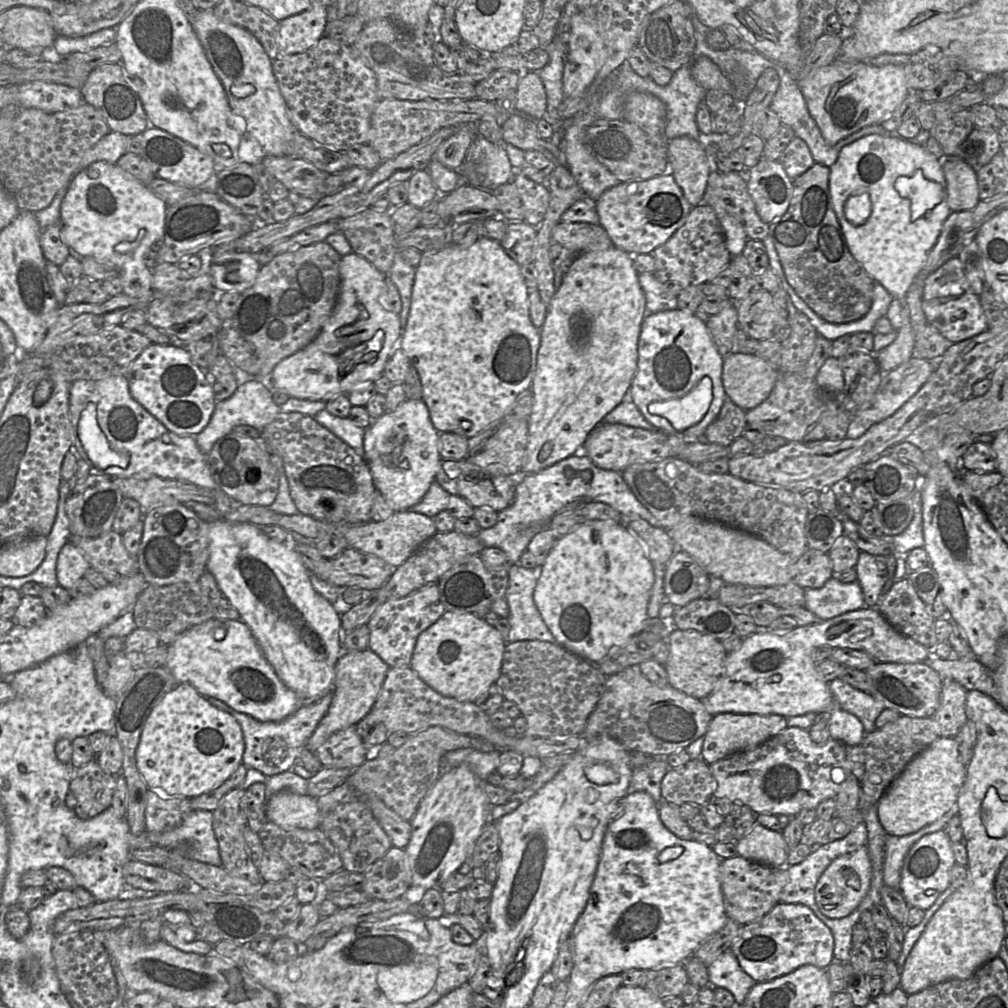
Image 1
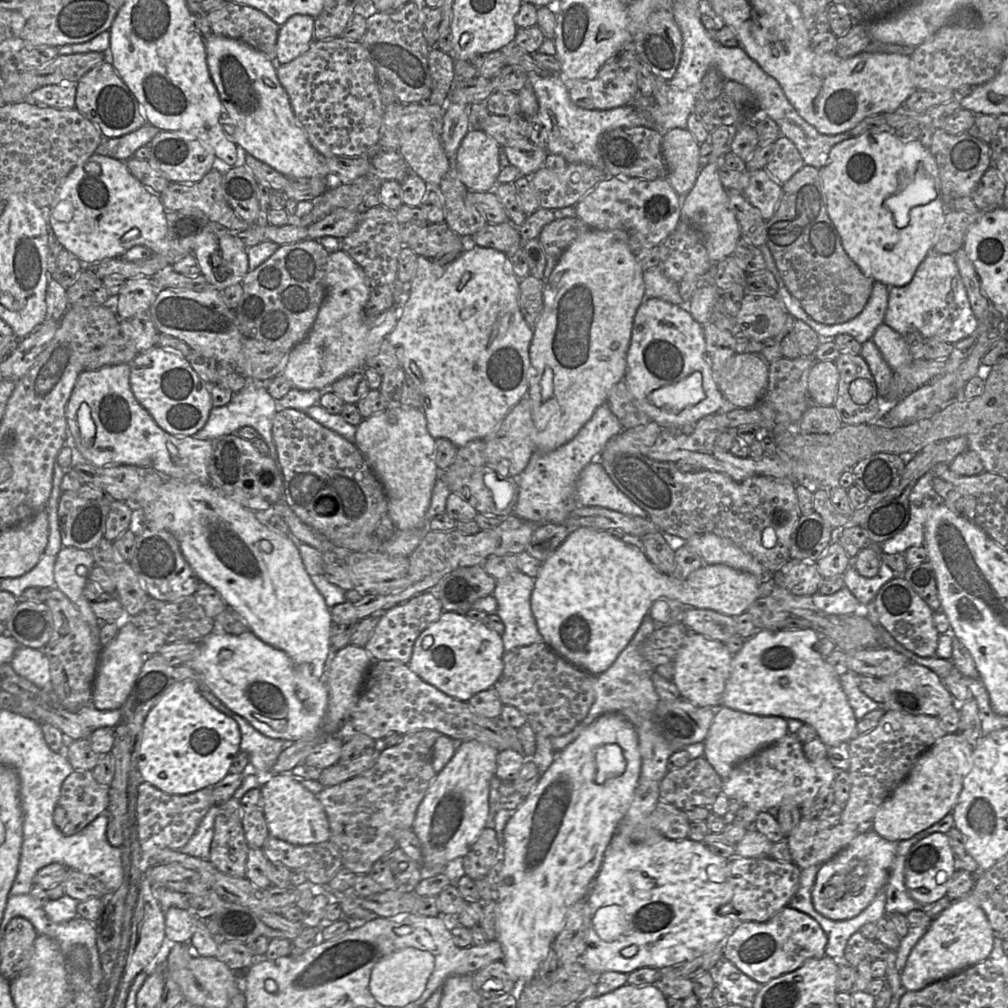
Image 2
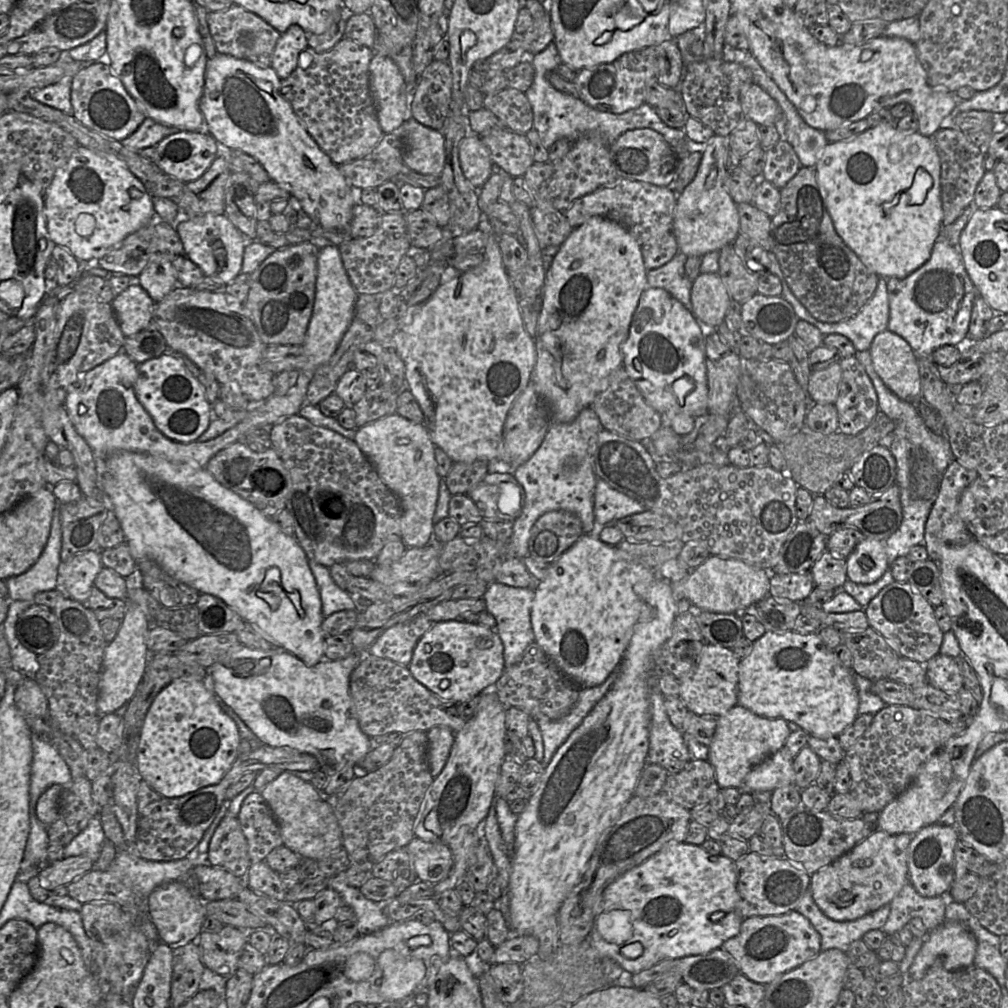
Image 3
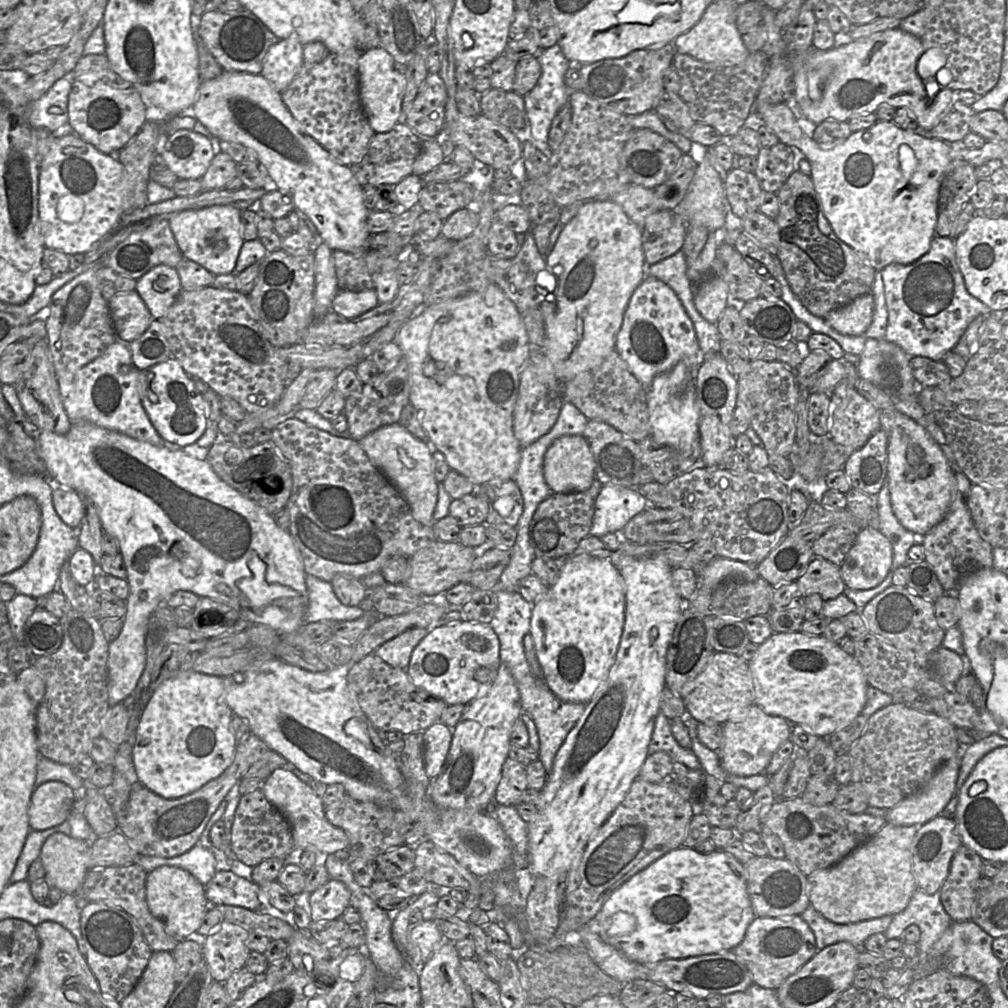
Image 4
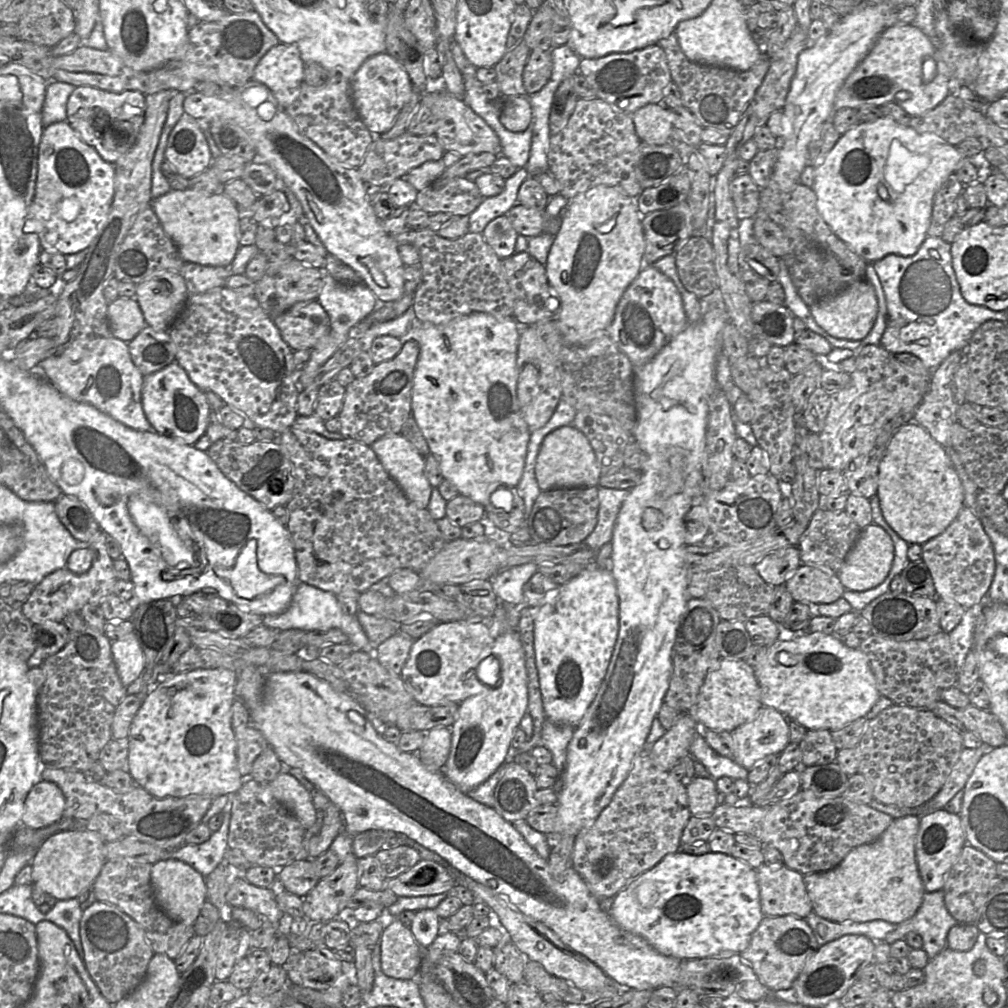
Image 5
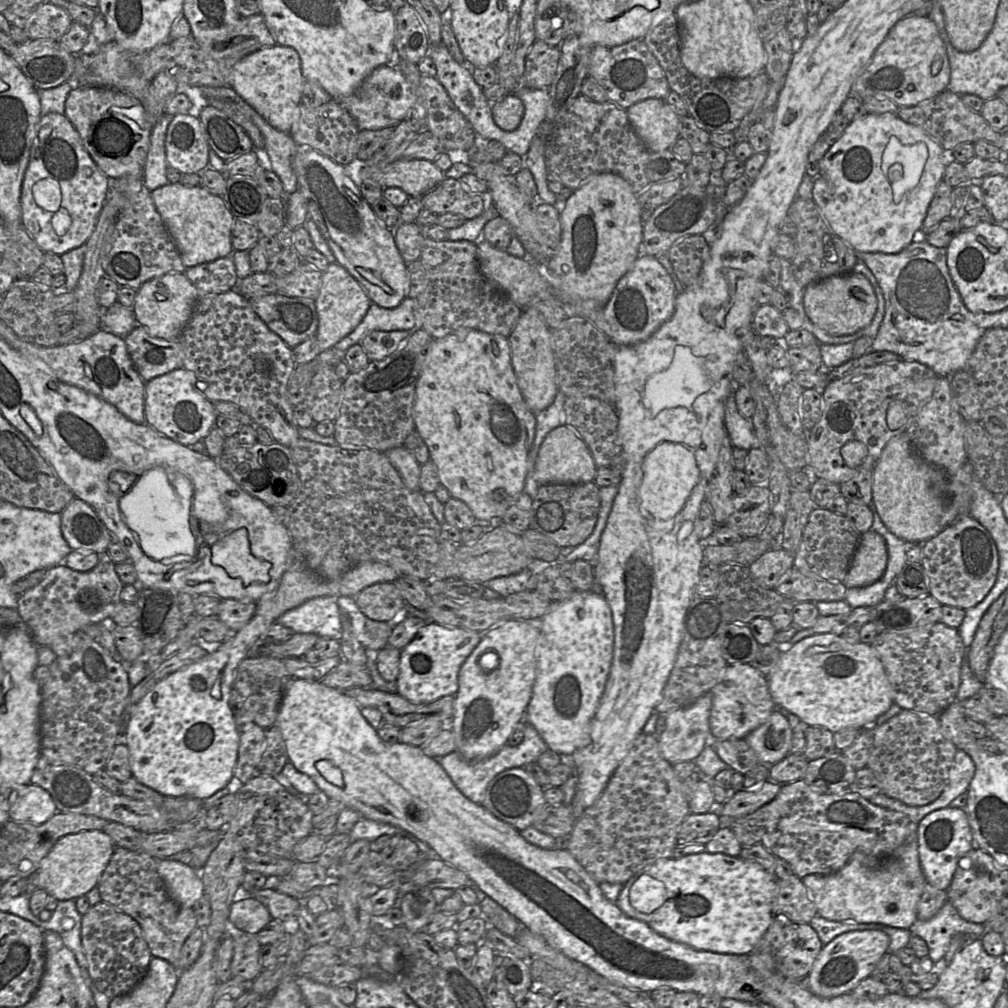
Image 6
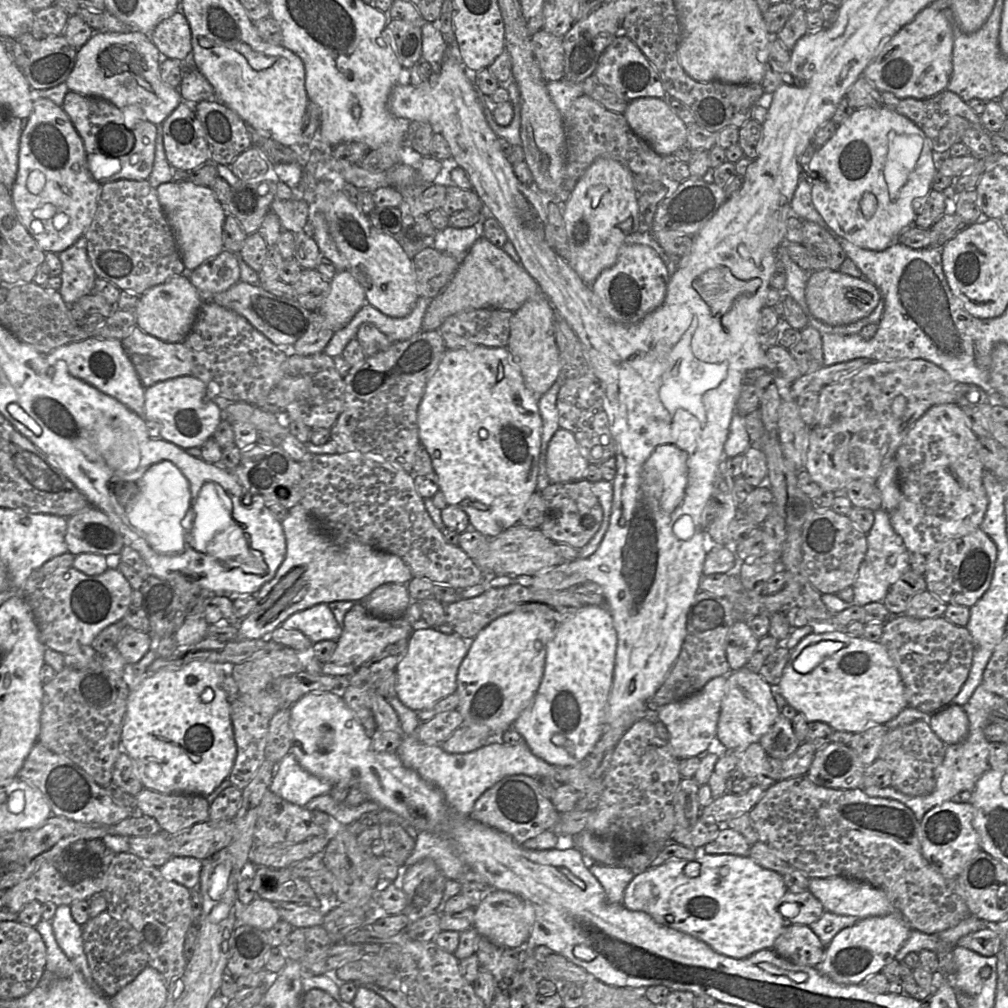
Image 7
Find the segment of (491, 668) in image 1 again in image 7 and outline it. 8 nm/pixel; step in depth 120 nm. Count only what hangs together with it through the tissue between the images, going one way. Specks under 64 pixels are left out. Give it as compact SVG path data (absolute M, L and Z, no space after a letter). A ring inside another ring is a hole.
M435 628L414 629L409 637L407 652L395 669L396 696L399 700L419 713L456 693L458 669L472 641L457 633L444 634Z

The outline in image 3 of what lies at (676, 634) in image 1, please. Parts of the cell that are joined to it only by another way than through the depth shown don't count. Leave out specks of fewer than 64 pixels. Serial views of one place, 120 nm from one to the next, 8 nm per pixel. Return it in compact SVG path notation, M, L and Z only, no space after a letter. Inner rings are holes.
M705 643L697 666L678 680L684 705L699 716L724 715L738 703L740 661L731 649Z

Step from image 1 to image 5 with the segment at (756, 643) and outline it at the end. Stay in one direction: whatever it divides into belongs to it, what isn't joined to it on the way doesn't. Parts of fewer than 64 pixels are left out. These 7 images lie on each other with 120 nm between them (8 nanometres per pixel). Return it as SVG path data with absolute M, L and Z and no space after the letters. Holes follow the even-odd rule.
M811 633L790 641L778 639L769 646L766 656L755 667L763 707L787 713L808 730L835 731L866 716L880 697L869 659L859 648L846 646L837 636L844 635Z

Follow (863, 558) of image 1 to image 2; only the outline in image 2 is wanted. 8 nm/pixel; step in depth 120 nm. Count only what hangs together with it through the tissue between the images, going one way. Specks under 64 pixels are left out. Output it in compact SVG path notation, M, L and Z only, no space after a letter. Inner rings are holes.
M882 562L878 574L872 578L860 575L853 565L844 573L844 587L847 587L860 603L867 605L873 602L879 590L894 578L896 573L885 562Z

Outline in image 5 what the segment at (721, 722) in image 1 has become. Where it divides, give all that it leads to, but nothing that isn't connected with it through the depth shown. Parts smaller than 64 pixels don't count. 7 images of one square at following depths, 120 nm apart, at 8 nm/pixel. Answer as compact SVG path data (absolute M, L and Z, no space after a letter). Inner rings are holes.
M761 707L754 720L731 732L734 740L734 761L751 769L771 754L781 753L789 740L789 725L772 707Z

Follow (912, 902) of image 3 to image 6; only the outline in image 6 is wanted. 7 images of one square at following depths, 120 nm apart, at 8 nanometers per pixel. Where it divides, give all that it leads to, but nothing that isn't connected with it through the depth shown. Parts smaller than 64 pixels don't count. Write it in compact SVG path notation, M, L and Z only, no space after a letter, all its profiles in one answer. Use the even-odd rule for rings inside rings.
M947 901L929 920L917 919L909 928L912 935L922 938L928 948L928 957L937 963L946 955L951 939L957 934L967 935L970 941L981 938L987 931L981 923L963 919L955 907Z

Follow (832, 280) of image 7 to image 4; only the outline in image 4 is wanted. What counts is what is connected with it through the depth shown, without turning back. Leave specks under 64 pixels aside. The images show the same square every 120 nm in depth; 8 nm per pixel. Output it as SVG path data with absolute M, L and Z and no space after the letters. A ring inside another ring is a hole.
M870 292L829 312L824 320L840 334L858 336L867 331L872 323L873 314L874 297Z

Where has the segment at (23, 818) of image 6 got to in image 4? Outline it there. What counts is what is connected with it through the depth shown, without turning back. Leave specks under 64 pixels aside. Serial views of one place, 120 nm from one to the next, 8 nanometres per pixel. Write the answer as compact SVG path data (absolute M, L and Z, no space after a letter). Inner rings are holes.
M47 781L32 793L28 817L31 830L46 830L60 825L72 812L74 790L66 783Z

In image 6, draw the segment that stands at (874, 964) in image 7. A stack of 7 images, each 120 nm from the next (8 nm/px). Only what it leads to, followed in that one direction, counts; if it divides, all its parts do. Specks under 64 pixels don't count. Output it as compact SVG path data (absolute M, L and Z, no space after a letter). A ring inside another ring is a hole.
M854 930L836 936L824 945L815 959L810 973L802 983L816 996L833 998L851 992L857 984L870 977L880 959L889 951L890 938L882 930Z

